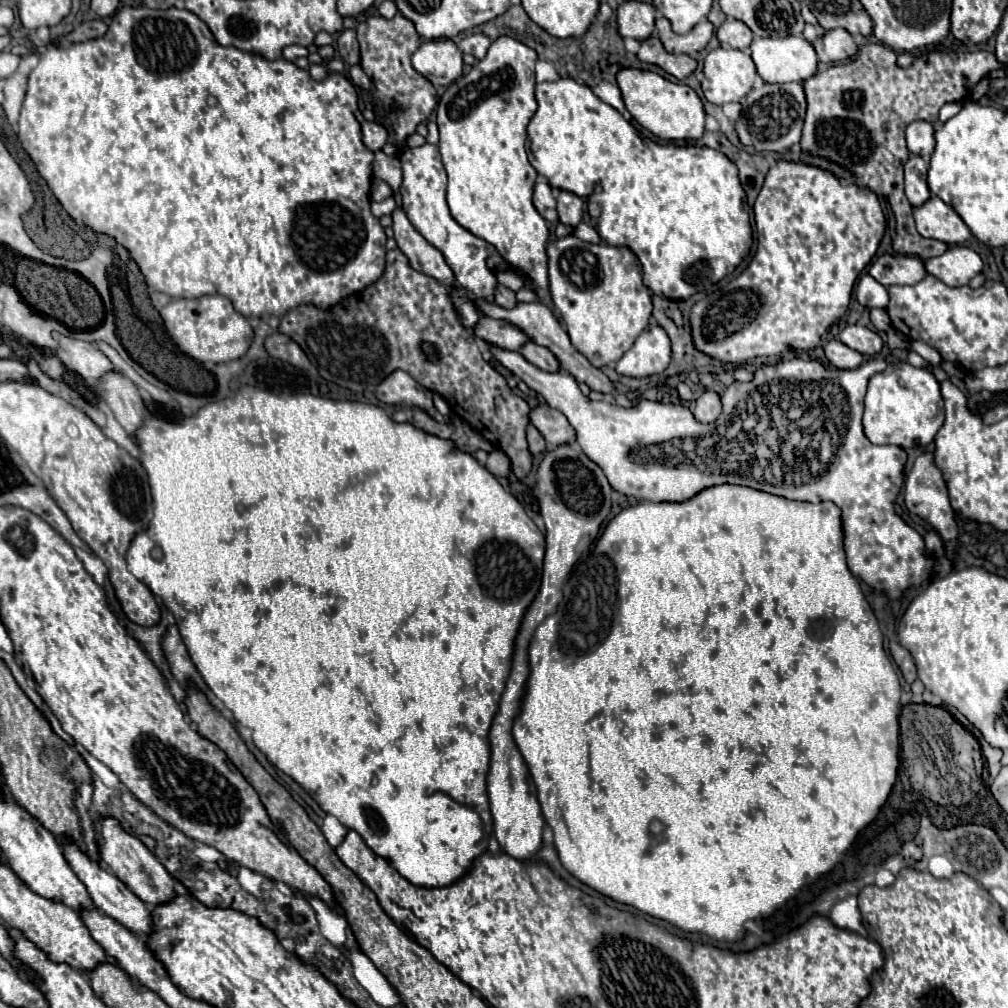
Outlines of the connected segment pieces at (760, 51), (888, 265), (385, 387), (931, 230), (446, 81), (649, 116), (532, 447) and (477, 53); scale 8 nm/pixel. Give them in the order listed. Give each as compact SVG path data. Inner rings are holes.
M799 36L789 38L755 38L751 42L751 60L755 62L757 74L763 82L769 84L785 84L785 82L803 82L805 78L813 76L817 70L817 54L813 46Z
M887 254L879 256L871 266L869 274L883 286L893 284L917 284L927 272L923 268L921 258L901 256L901 254Z
M401 370L385 378L385 382L377 386L375 396L379 398L379 402L385 402L385 404L407 404L407 406L425 410L429 416L437 414L437 408L433 406L433 392L417 384L409 374Z
M931 196L923 206L913 208L913 218L921 236L941 240L945 244L963 244L973 236L959 214L937 196Z
M453 40L423 42L413 54L413 68L433 86L449 86L463 74L463 52Z
M635 68L619 70L617 84L623 94L623 102L631 116L649 132L663 140L699 140L705 132L705 108L693 88L671 82L655 72L643 72Z
M527 426L527 444L529 444L529 452L533 456L539 456L545 450L545 440L541 438L541 434L537 434L537 430L533 426Z
M471 34L471 36L465 36L459 44L459 48L465 52L465 54L473 54L477 60L485 58L487 50L491 46L491 40L485 36L485 34Z

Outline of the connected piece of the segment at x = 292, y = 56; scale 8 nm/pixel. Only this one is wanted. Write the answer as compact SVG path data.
M291 44L291 46L287 46L287 48L283 50L283 58L289 60L289 62L295 62L297 58L307 56L307 54L309 54L307 48L305 48L305 46L299 46L299 44Z

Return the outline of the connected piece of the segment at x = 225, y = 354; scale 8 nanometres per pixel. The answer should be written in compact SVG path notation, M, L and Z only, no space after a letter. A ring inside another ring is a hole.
M219 294L193 300L173 300L161 310L161 318L177 346L209 371L219 363L241 358L253 342L253 328L247 318L237 314L229 298Z

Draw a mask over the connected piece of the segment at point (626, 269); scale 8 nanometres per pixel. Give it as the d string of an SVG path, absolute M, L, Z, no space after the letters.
M573 234L551 242L547 248L547 256L549 256L551 300L553 306L563 314L571 344L581 354L585 354L595 368L603 368L611 362L617 362L633 346L641 330L647 328L653 310L649 288L641 280L641 264L637 256L629 248L609 244L589 244Z

